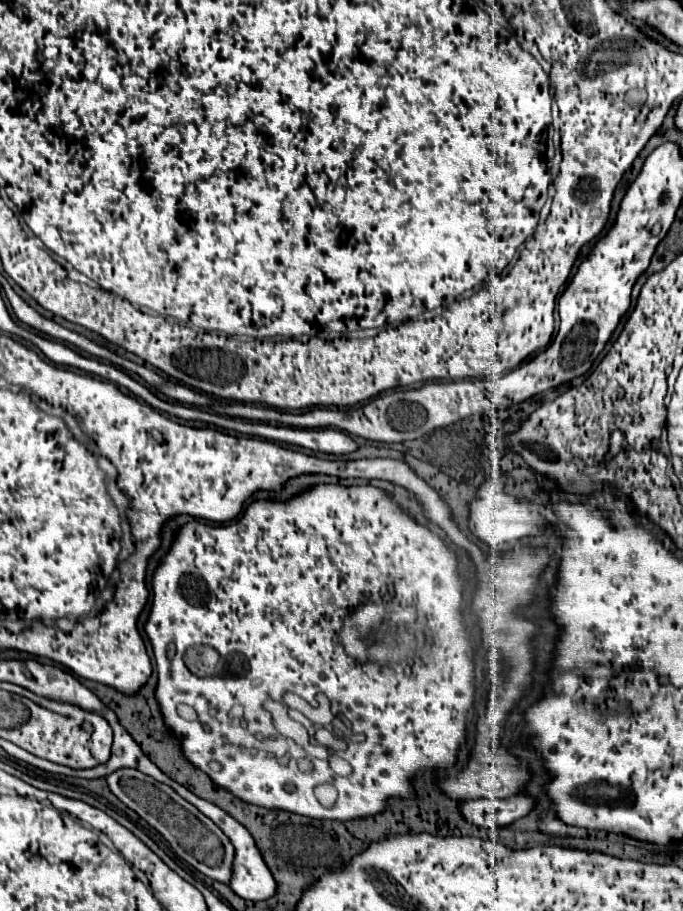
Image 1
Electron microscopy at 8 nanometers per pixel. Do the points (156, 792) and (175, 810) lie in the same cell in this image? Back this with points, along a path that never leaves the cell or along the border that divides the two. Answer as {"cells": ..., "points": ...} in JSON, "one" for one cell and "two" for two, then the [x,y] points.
{"cells":"one","points":[[162,806]]}

